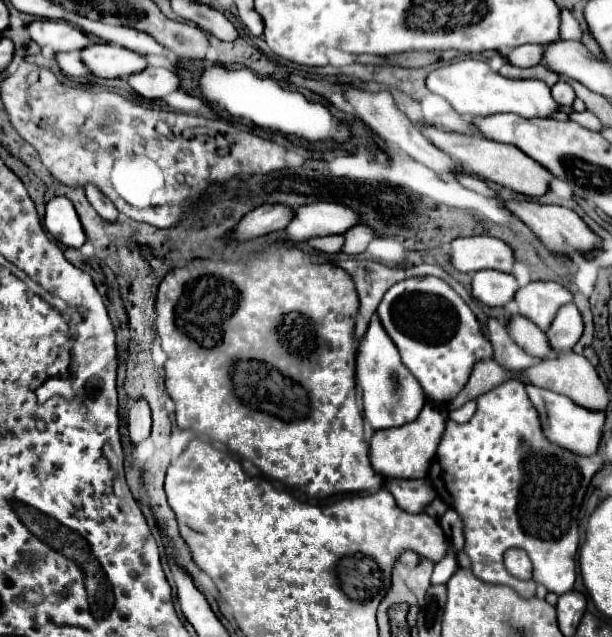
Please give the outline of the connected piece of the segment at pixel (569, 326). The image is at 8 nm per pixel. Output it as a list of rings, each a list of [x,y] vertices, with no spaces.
[[[564,304],[564,306],[560,306],[546,336],[548,336],[548,342],[554,348],[554,352],[560,354],[560,352],[572,350],[572,346],[582,336],[582,328],[584,328],[584,324],[582,324],[582,316],[580,316],[578,308],[574,304]]]

